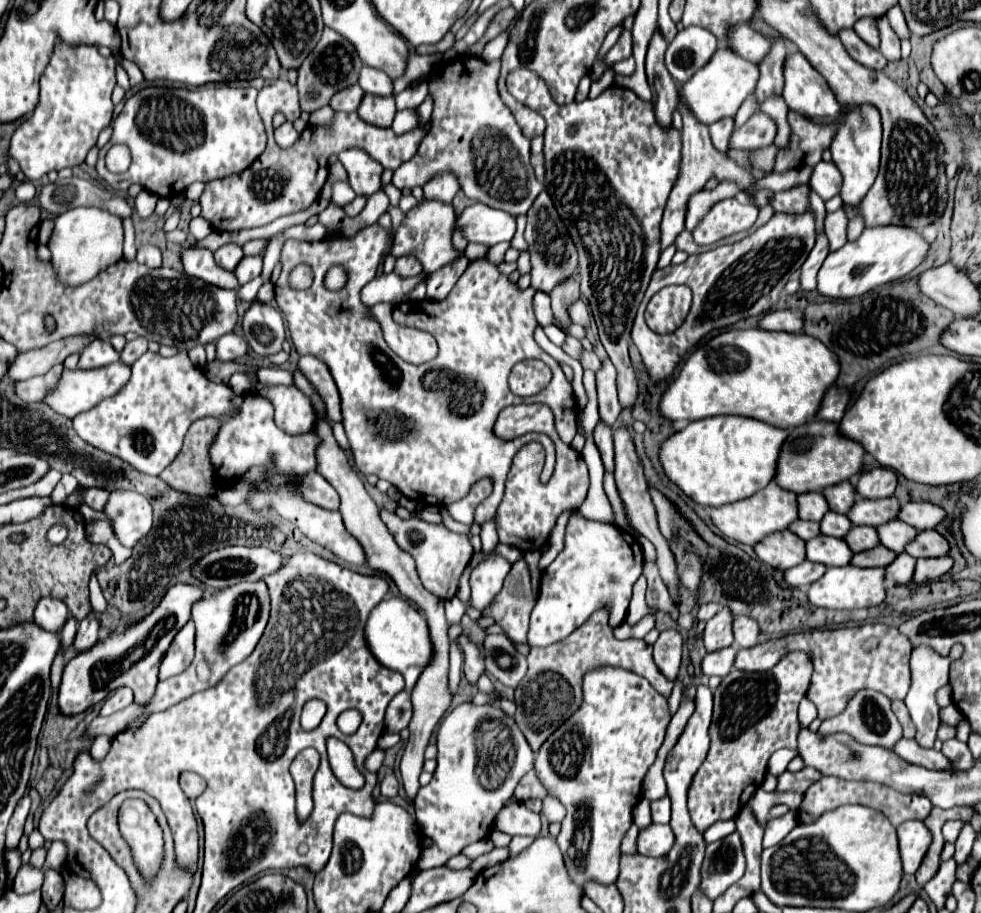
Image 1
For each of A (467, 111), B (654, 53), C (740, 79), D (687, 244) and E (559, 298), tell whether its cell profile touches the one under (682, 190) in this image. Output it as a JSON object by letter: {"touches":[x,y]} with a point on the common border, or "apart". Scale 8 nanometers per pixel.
{"A":{"touches":[535,197]},"B":{"touches":[655,116]},"C":{"touches":[692,114]},"D":{"touches":[678,234]},"E":{"touches":[567,279]}}

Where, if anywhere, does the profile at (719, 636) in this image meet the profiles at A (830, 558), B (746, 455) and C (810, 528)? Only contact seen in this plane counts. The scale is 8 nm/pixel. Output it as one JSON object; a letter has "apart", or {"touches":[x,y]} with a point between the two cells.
{"A":"apart","B":"apart","C":"apart"}

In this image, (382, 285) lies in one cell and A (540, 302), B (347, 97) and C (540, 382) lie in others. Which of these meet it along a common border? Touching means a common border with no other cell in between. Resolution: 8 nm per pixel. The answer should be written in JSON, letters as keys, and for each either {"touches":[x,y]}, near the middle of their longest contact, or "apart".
{"A":"apart","B":"apart","C":"apart"}

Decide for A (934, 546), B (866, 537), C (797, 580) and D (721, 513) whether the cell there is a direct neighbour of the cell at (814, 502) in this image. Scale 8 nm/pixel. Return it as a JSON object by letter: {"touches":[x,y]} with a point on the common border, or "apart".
{"A":"apart","B":"apart","C":"apart","D":{"touches":[797,506]}}

